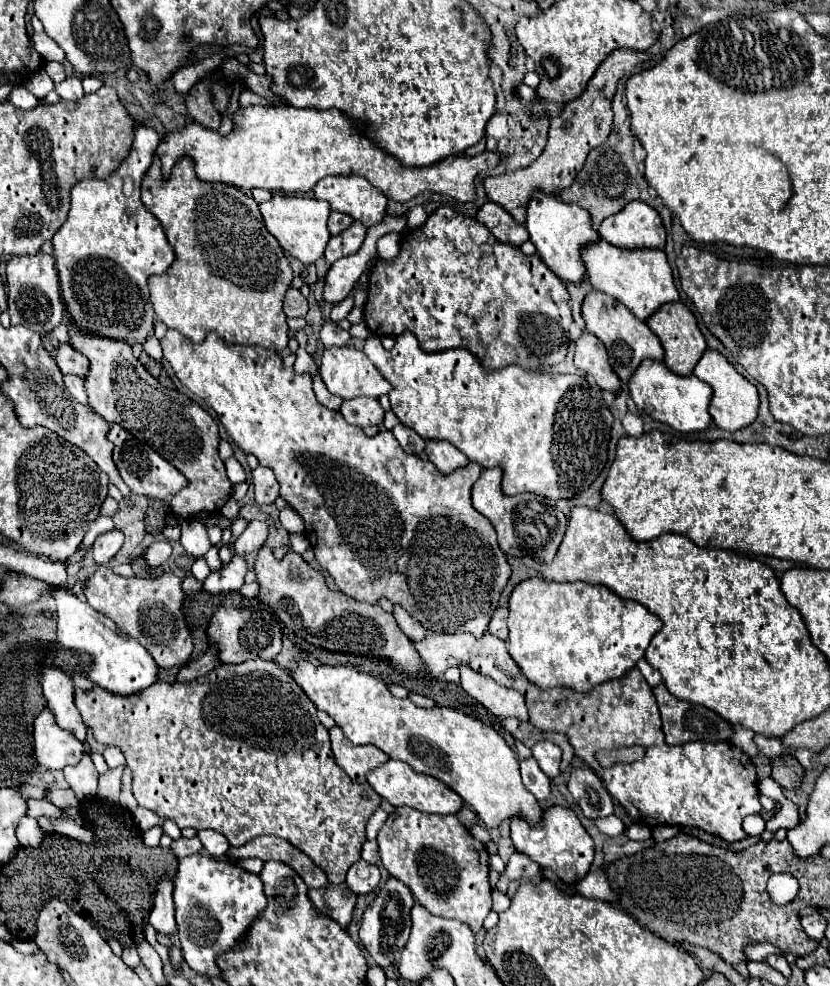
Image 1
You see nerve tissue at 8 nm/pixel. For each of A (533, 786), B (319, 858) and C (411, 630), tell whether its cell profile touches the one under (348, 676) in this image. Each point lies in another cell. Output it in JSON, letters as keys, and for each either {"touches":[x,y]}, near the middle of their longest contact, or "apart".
{"A":{"touches":[524,784]},"B":{"touches":[301,689]},"C":"apart"}

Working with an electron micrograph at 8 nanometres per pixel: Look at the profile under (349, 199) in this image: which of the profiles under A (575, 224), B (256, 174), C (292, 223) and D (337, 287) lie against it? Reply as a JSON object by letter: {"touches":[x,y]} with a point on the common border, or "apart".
{"A":"apart","B":{"touches":[359,176]},"C":{"touches":[323,200]},"D":{"touches":[377,223]}}

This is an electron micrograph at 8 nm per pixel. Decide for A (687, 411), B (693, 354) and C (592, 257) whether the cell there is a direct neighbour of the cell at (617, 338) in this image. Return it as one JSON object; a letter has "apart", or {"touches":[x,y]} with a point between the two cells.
{"A":{"touches":[640,364]},"B":{"touches":[657,338]},"C":{"touches":[621,304]}}

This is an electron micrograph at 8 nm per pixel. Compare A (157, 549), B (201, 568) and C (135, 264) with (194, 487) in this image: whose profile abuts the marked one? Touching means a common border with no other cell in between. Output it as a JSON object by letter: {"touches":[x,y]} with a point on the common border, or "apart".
{"A":"apart","B":"apart","C":{"touches":[93,333]}}

